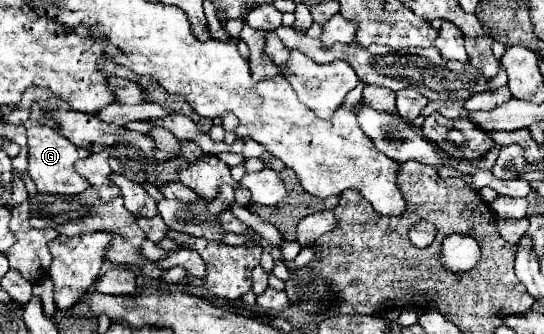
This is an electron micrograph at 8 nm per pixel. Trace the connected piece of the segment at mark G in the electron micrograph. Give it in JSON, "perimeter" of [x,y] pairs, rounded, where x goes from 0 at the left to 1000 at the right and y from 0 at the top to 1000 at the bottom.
{"perimeter":[[[57,311],[57,347],[46,365],[50,383],[50,431],[53,431],[53,455],[50,455],[50,515],[57,527],[57,539],[68,557],[68,575],[79,581],[116,581],[116,587],[131,587],[131,581],[149,581],[156,575],[160,539],[149,533],[145,521],[138,521],[134,491],[145,473],[160,473],[164,449],[156,443],[142,443],[138,431],[131,431],[123,413],[116,413],[108,401],[108,389],[101,389],[97,371],[72,371],[72,347],[75,347],[75,323],[68,311]]]}

